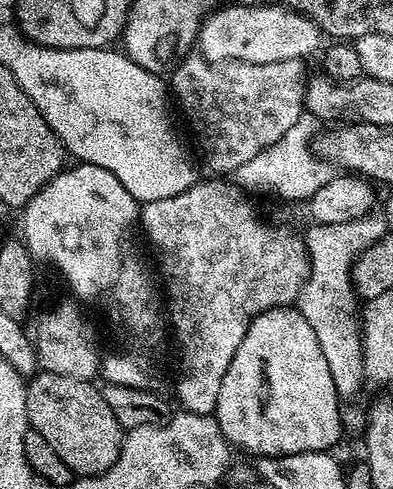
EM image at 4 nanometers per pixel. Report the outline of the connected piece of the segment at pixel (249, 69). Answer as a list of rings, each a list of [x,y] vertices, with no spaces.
[[[188,56],[171,71],[173,74],[172,80],[170,79],[170,90],[174,95],[175,105],[177,107],[180,105],[180,110],[184,113],[193,136],[196,137],[196,146],[204,153],[205,164],[216,173],[213,175],[228,176],[240,170],[242,164],[254,160],[254,156],[258,156],[263,150],[282,140],[282,136],[286,136],[286,132],[290,132],[290,128],[294,128],[294,124],[301,121],[305,113],[304,65],[305,63],[298,58],[274,64],[250,64],[208,62],[199,56]]]

